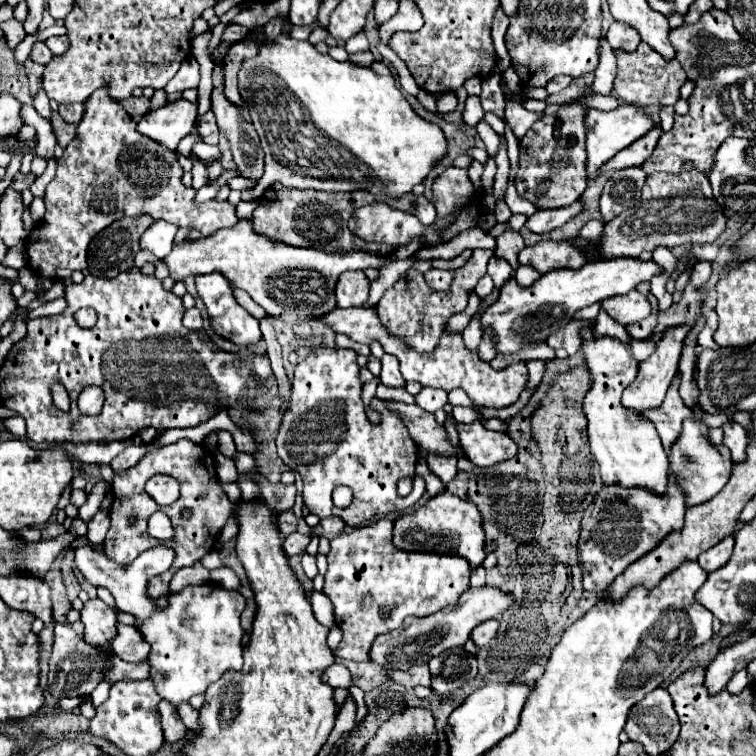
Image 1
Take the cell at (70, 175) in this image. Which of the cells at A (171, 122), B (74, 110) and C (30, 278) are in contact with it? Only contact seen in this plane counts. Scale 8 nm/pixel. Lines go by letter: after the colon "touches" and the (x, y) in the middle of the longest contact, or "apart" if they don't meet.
A: touches (153, 140)
B: touches (82, 114)
C: touches (32, 270)

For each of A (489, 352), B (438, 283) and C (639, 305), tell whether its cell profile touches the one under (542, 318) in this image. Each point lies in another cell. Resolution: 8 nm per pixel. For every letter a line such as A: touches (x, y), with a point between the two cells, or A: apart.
A: touches (493, 338)
B: apart
C: touches (617, 295)

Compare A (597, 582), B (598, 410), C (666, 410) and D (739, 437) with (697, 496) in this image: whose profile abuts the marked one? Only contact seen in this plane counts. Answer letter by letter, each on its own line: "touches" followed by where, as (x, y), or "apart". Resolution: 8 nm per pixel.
A: touches (680, 487)
B: touches (668, 460)
C: touches (682, 426)
D: touches (729, 452)

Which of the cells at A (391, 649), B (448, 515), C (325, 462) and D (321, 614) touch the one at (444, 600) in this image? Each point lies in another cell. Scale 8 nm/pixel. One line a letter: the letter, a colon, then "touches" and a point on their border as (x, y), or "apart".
A: touches (414, 616)
B: touches (426, 551)
C: touches (369, 521)
D: touches (331, 604)

